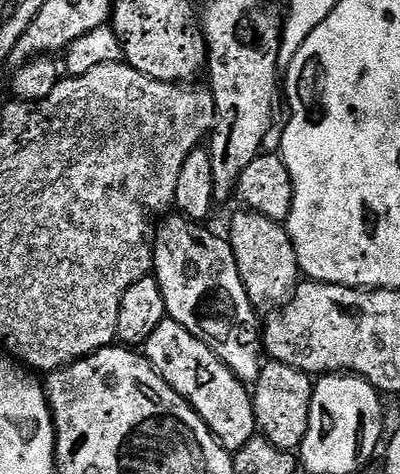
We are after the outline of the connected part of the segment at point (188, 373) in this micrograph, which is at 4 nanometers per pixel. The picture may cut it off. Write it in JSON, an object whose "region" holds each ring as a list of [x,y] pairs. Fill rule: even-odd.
{"region":[[[166,320],[151,332],[151,336],[143,347],[143,353],[149,363],[163,376],[163,380],[179,396],[188,400],[193,411],[207,424],[207,428],[217,438],[217,443],[223,449],[235,452],[247,444],[247,440],[258,437],[257,417],[253,407],[253,395],[250,387],[236,378],[207,348],[207,344],[200,342],[183,324]]]}

